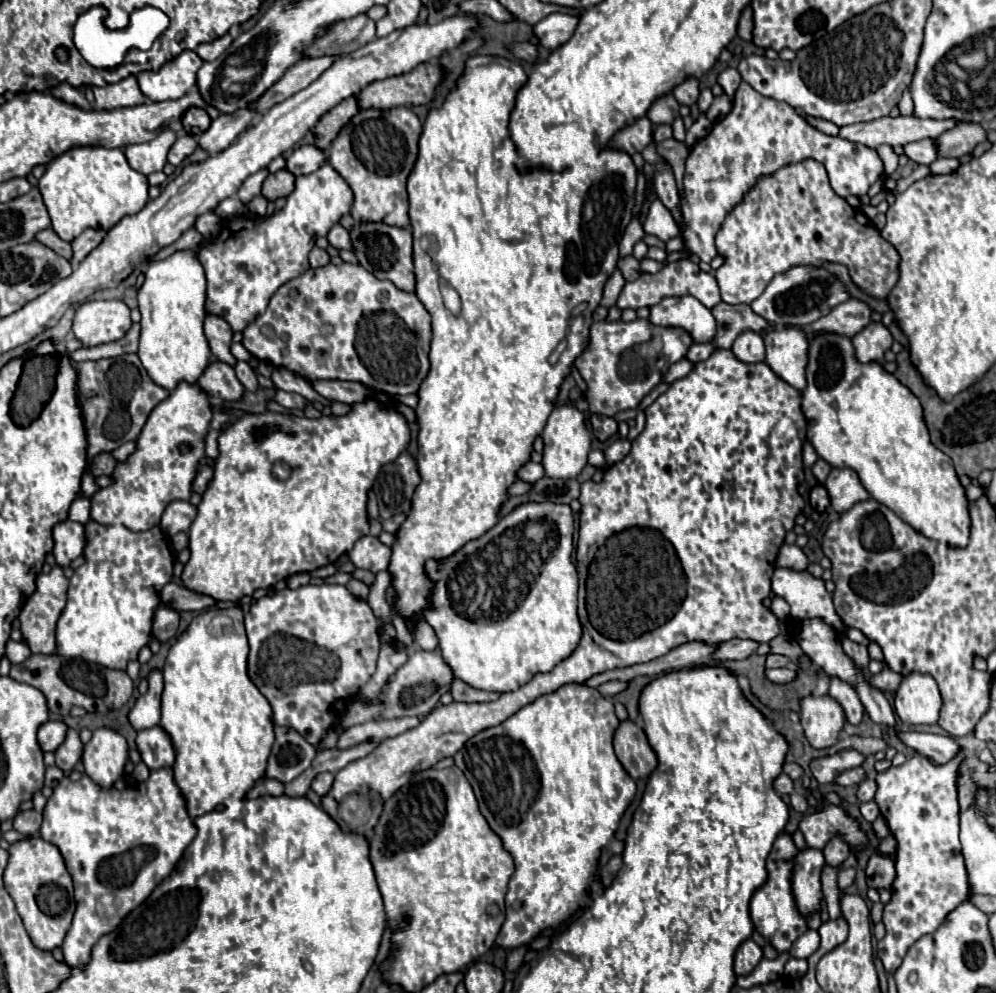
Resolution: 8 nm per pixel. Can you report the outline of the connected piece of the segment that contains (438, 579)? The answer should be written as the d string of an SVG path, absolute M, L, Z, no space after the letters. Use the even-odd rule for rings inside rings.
M526 501L520 503L518 507L514 507L508 515L500 517L500 521L488 531L484 533L480 539L466 543L454 557L436 563L436 561L428 561L426 563L426 571L430 573L430 579L436 583L434 587L434 609L424 613L426 623L430 623L440 639L440 653L444 657L444 661L454 669L454 675L458 679L462 679L464 683L476 687L476 689L484 689L484 691L496 691L496 693L506 693L506 691L514 691L522 685L526 685L536 673L548 673L552 671L562 659L566 659L578 645L580 637L582 637L582 627L576 615L576 595L578 595L578 571L576 565L572 563L572 551L574 551L574 513L570 509L570 505L562 505L562 503L552 503L552 501L542 501L542 503L534 503L534 501ZM460 575L468 575L468 581L462 581ZM458 581L462 587L474 587L474 595L484 595L484 605L480 605L480 609L466 613L466 609L458 611L452 603L452 593L450 593L450 583Z

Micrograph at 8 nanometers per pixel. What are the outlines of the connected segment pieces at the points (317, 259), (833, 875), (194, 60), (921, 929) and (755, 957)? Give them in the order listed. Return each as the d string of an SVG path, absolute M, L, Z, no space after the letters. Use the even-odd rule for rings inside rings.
M314 247L310 251L310 267L322 267L322 265L328 265L328 253L320 247Z
M825 865L821 874L822 892L827 903L827 909L830 919L835 920L842 916L840 910L839 894L837 887L838 870L829 865Z
M182 51L158 71L142 71L136 79L150 101L178 99L196 85L196 73L202 63L204 61L194 51Z
M914 755L910 757L904 765L900 767L890 767L884 773L876 775L878 783L878 793L876 793L876 803L880 807L882 817L886 819L890 833L898 841L896 847L896 879L892 883L892 899L884 905L884 917L882 923L886 927L886 935L882 941L876 945L876 953L886 969L888 975L894 975L896 969L902 965L904 955L908 949L928 933L934 933L942 923L948 921L948 915L962 905L964 901L970 899L972 887L968 881L968 871L962 855L962 845L960 845L960 805L958 805L958 767L960 767L960 757L946 763L946 765L936 765L924 755Z
M746 939L738 951L736 951L736 957L734 957L734 971L736 975L750 975L754 971L754 967L762 961L762 949L752 941L752 939Z

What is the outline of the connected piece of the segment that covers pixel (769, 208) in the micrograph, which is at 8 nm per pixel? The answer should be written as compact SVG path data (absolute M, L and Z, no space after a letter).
M800 161L798 165L786 165L770 177L762 177L750 193L746 193L742 205L736 205L726 217L722 229L716 235L718 253L726 263L716 271L716 281L720 285L722 301L728 305L752 303L762 295L766 285L774 275L794 267L794 265L822 265L824 261L844 263L850 271L852 281L862 287L872 297L888 297L900 277L900 255L898 251L880 237L872 221L862 215L860 209L852 209L842 197L838 197L828 183L826 169L818 161Z

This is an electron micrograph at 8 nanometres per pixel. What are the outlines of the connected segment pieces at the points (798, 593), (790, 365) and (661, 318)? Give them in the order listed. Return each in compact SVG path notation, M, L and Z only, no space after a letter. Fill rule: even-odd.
M778 567L772 575L772 591L782 597L790 607L790 619L822 617L830 627L840 629L842 621L834 611L832 595L826 591L824 581L806 573L794 573L792 569Z
M776 327L764 333L764 343L766 343L766 363L778 377L782 377L788 385L802 389L806 385L806 377L802 377L802 365L806 365L806 333L800 327Z
M664 297L658 305L650 307L650 321L662 327L682 327L694 341L712 341L716 321L712 313L694 297Z

